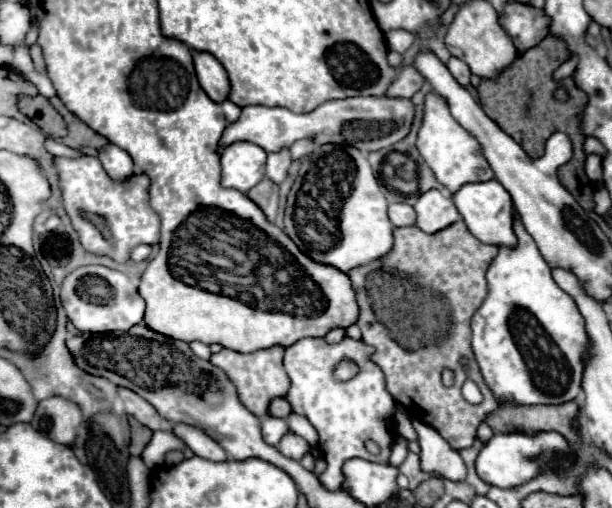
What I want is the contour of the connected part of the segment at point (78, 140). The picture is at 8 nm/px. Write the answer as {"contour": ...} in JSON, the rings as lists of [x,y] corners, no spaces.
{"contour":[[[56,99],[56,109],[60,111],[60,115],[64,117],[66,125],[68,125],[68,135],[64,137],[64,145],[74,147],[74,149],[82,149],[82,147],[94,147],[94,149],[102,149],[102,145],[108,145],[110,141],[102,135],[98,135],[96,131],[92,131],[84,121],[80,121],[74,113],[70,113],[64,103],[60,99]]]}

